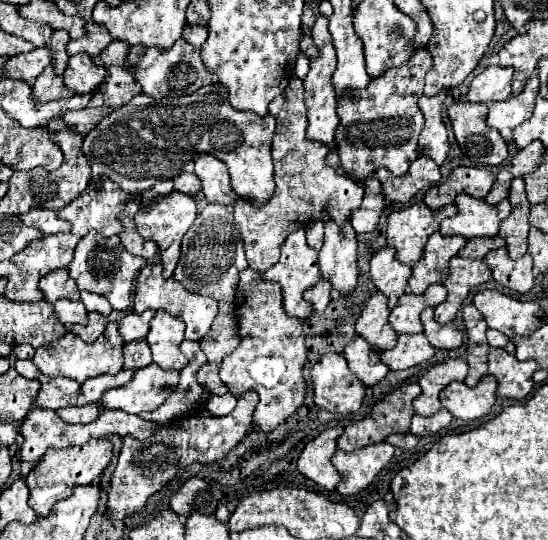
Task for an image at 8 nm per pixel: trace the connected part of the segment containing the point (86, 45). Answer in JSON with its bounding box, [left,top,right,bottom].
[68,20,112,56]

